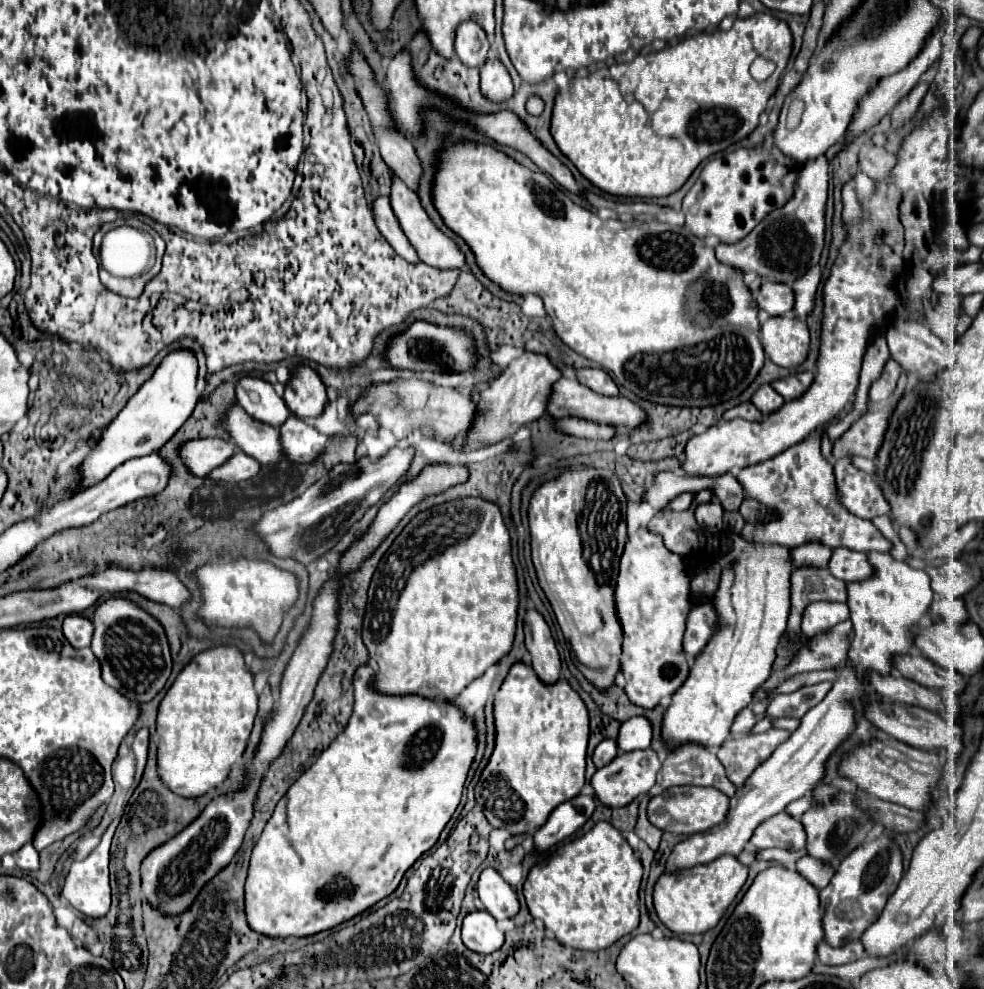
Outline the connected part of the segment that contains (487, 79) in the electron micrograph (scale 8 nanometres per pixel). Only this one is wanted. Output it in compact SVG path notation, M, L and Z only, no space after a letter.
M493 56L485 62L485 66L481 66L481 92L493 104L505 102L507 98L513 96L513 84L509 72Z

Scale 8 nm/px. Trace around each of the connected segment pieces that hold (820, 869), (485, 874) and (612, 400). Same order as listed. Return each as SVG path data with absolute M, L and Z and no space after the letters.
M809 856L797 860L797 870L801 874L805 874L805 878L809 878L809 882L819 890L825 888L833 876L833 870L829 870L829 866L825 866L823 862L817 862Z
M485 868L477 882L479 898L485 906L485 910L495 918L513 918L519 912L519 900L513 888L495 872L493 868Z
M561 378L553 390L553 398L547 406L547 412L555 418L581 418L581 420L589 420L589 422L595 422L595 424L607 424L607 426L613 426L613 428L625 428L625 430L635 430L639 428L641 424L647 422L647 412L627 400L625 396L601 396L601 394L595 394L593 390L581 386L575 378Z

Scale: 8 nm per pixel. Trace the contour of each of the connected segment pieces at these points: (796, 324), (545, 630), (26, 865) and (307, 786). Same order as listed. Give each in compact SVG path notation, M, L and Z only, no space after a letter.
M775 316L761 326L765 354L785 368L799 366L809 352L807 324L795 316Z
M527 608L525 616L525 646L531 654L531 666L539 680L547 686L559 680L559 652L555 648L555 640L543 616L535 608Z
M25 844L21 846L15 854L13 854L15 862L17 862L17 868L25 870L25 872L35 872L39 868L39 854L33 850L31 844Z
M373 664L361 666L355 674L353 686L355 686L355 706L353 706L353 714L347 722L347 728L331 742L331 746L327 750L321 752L321 756L317 758L317 762L307 768L297 782L289 788L287 796L277 804L273 816L269 818L259 842L253 848L251 854L251 864L249 864L249 876L245 882L245 912L249 918L249 926L253 926L253 930L273 936L273 938L285 938L285 940L293 940L293 938L301 938L301 936L311 936L317 934L321 930L329 930L357 914L361 914L363 910L367 910L369 906L373 906L375 902L379 902L381 898L389 896L401 882L403 874L407 872L407 868L423 854L427 852L437 840L441 830L445 828L445 824L451 820L453 812L457 810L461 796L463 796L463 784L467 780L467 772L475 760L477 754L477 738L479 738L479 730L473 718L467 718L467 714L461 708L453 708L449 702L449 708L441 708L441 704L445 700L431 700L431 698L423 698L419 694L381 694L373 688L373 680L375 680L375 670L371 668Z

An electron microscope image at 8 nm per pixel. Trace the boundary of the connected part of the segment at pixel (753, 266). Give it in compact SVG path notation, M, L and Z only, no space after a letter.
M825 154L809 160L799 176L795 196L781 208L759 222L749 236L735 244L719 244L715 248L717 260L739 268L741 272L757 272L761 278L791 284L795 278L805 274L809 266L819 262L825 234L825 202L827 202L827 180L829 180L829 158Z

